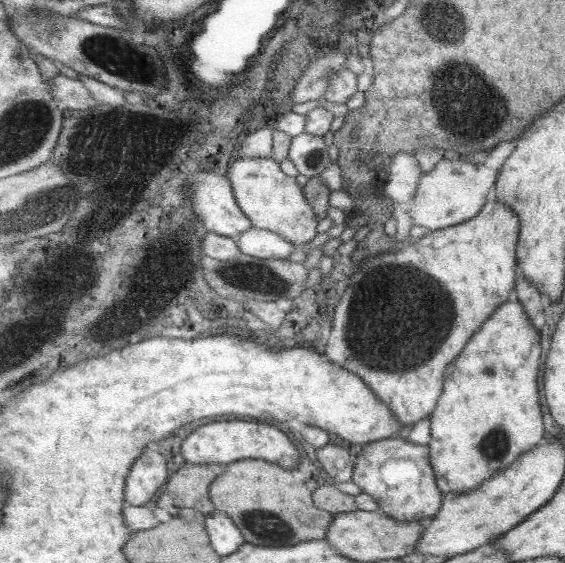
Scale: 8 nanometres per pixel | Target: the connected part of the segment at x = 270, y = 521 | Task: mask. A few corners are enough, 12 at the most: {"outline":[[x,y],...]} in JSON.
{"outline":[[266,460],[228,464],[218,511],[248,542],[327,539],[335,515]]}

